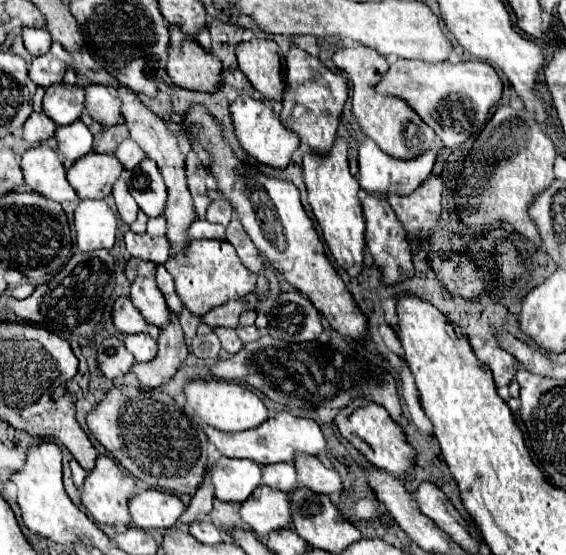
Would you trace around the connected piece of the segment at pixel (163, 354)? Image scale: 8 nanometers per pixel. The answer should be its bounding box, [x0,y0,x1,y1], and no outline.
[131,316,187,388]

